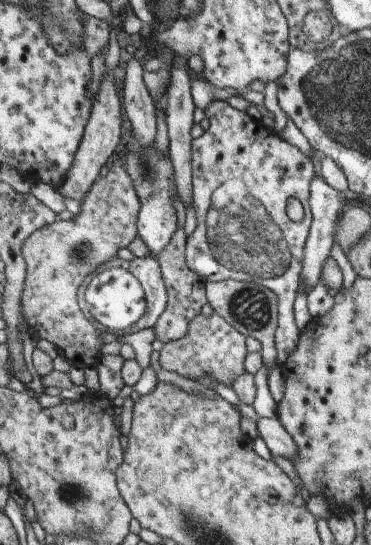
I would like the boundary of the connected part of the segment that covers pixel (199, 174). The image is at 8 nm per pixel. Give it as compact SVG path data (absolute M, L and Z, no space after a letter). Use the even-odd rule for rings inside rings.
M212 101L208 107L205 109L205 117L209 120L209 127L204 130L204 134L200 137L193 139L192 149L190 149L191 155L191 183L192 183L192 204L196 212L196 229L192 233L192 237L186 238L186 251L185 258L188 267L201 276L205 281L210 280L213 282L221 282L228 280L238 279L240 282L256 282L261 283L266 288L270 289L276 293L278 297L278 325L275 331L275 348L276 348L276 361L277 365L281 366L286 363L286 359L294 353L296 346L298 345L298 340L301 334L300 329L298 329L296 322L294 321L294 314L292 311L292 306L294 305L294 299L296 299L296 291L298 291L299 281L300 281L300 271L302 271L302 259L304 259L304 245L306 245L306 239L308 239L308 234L310 231L310 226L312 225L312 212L309 204L309 189L312 179L314 179L314 165L311 159L304 155L298 147L291 145L287 141L279 138L278 135L272 133L261 120L256 120L245 111L240 111L229 105L227 101ZM290 197L296 197L300 203L302 203L304 208L304 218L301 221L292 221L288 218L286 214L287 200Z

